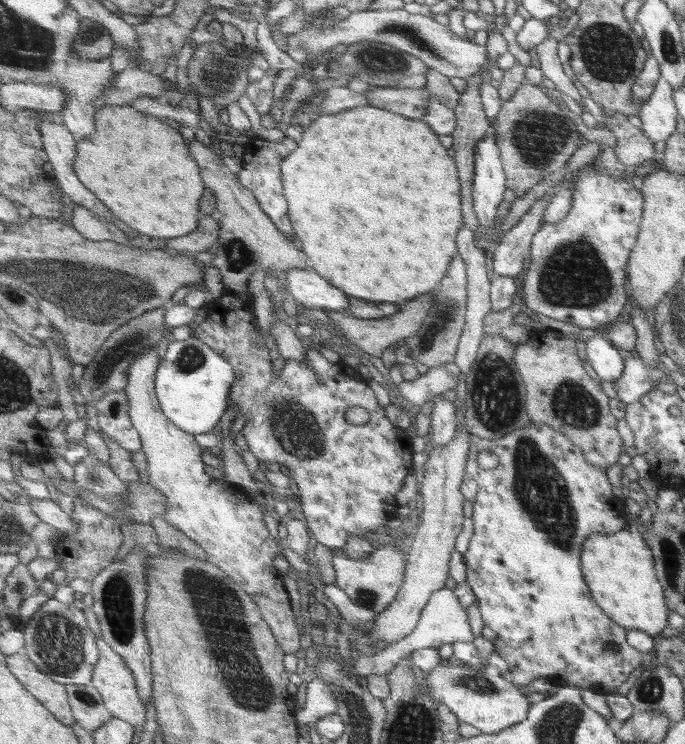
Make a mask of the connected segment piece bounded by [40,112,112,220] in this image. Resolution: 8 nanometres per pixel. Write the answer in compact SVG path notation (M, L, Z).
M43 112L42 117L40 132L43 133L44 148L47 149L48 162L53 166L61 190L68 194L74 203L85 206L94 215L98 214L110 220L110 210L98 198L94 198L94 194L86 190L74 174L72 160L76 158L76 144L72 132L63 123L59 113Z

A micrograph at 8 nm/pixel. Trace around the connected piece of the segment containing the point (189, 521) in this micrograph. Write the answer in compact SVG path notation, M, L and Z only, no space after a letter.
M156 347L149 348L146 353L136 357L128 369L128 382L124 392L129 402L129 417L134 428L139 432L141 438L141 448L147 458L147 471L149 474L149 483L153 488L157 488L166 497L166 513L162 516L175 526L178 531L183 532L188 538L191 538L207 552L207 561L218 565L224 572L231 577L240 588L247 592L256 604L260 604L260 612L264 612L265 621L270 625L275 639L280 643L284 652L298 655L302 652L300 648L300 636L296 628L296 618L294 612L290 610L290 598L284 590L282 576L279 569L276 568L275 559L278 556L278 548L274 538L268 534L266 524L262 520L262 510L258 502L250 500L246 494L230 488L230 483L225 480L212 480L204 472L204 462L202 462L202 447L194 439L194 435L184 432L184 429L178 428L172 420L166 418L163 409L159 404L158 396L155 392L156 368L160 364L158 360L158 351Z

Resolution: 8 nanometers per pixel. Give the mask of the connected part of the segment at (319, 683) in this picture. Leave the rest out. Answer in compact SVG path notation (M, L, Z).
M316 678L306 685L304 708L296 712L296 720L301 726L318 723L322 717L336 714L338 706L334 702L333 684L330 681Z

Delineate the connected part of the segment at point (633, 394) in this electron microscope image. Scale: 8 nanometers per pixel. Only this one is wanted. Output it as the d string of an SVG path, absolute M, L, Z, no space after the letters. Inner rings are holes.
M627 353L628 360L623 376L614 382L618 398L625 404L639 401L653 388L653 382L669 379L669 372L660 369L649 370L642 358L634 353Z

